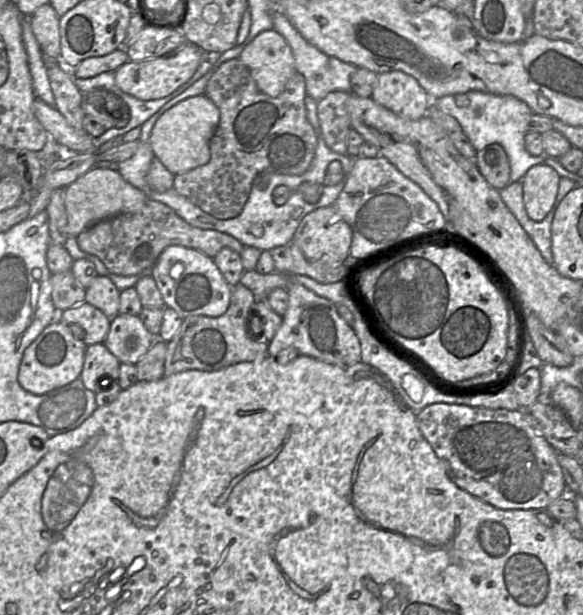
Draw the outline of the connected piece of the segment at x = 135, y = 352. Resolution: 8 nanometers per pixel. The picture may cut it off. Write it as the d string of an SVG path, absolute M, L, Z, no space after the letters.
M119 313L111 318L103 343L120 363L136 364L155 340L155 336L148 331L138 315Z

